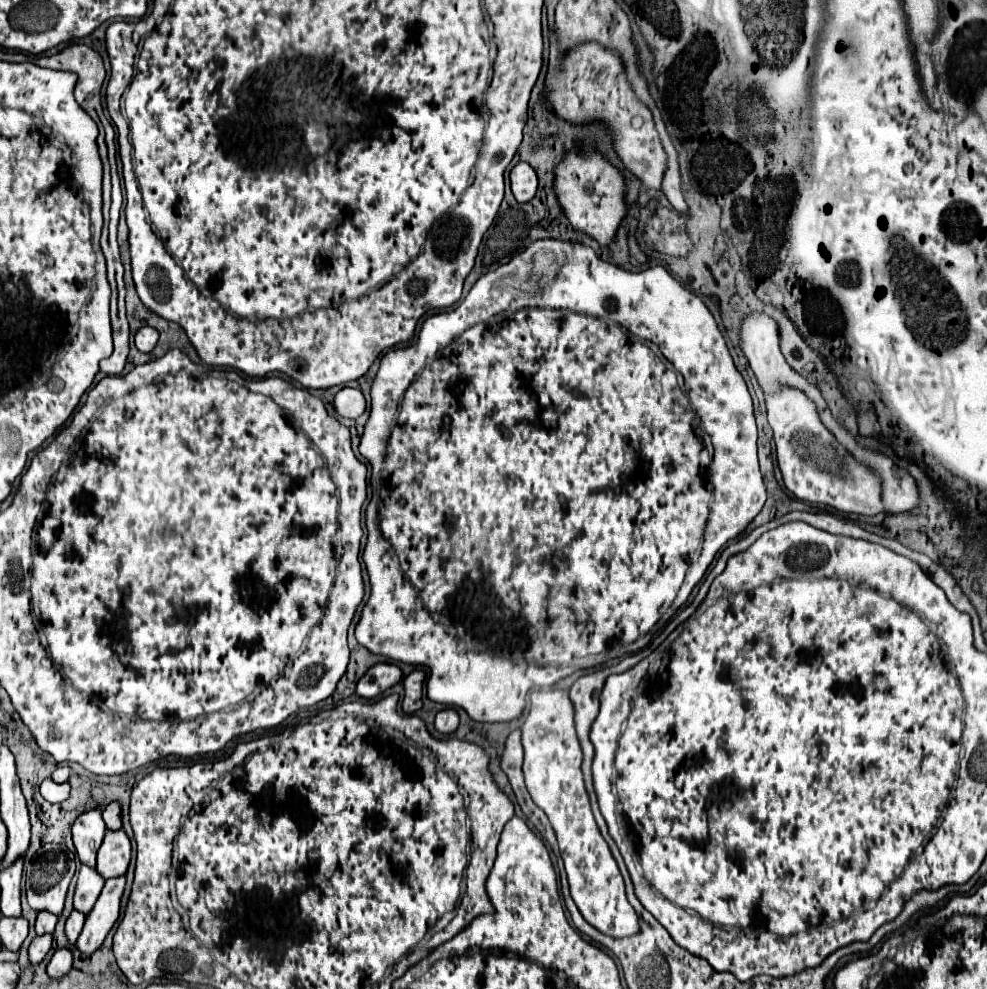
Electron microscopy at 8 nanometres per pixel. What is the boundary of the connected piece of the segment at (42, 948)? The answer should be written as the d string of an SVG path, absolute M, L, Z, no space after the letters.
M52 935L34 937L34 939L32 939L32 943L30 943L30 947L28 947L30 963L32 963L32 965L40 963L40 961L46 957L46 953L50 951L50 947L52 947Z

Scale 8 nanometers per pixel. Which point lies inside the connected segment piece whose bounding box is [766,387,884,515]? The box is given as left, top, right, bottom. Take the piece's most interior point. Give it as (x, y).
(815, 468)

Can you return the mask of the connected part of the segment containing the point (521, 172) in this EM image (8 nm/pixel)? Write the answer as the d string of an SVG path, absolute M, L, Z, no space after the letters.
M518 163L510 171L510 183L512 183L512 193L518 203L526 203L536 195L538 177L528 163Z

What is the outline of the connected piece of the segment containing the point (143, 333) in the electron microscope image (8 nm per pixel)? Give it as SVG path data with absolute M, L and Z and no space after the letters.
M142 327L138 333L136 333L136 347L138 351L142 353L150 353L154 349L158 341L158 331L152 329L152 327Z

